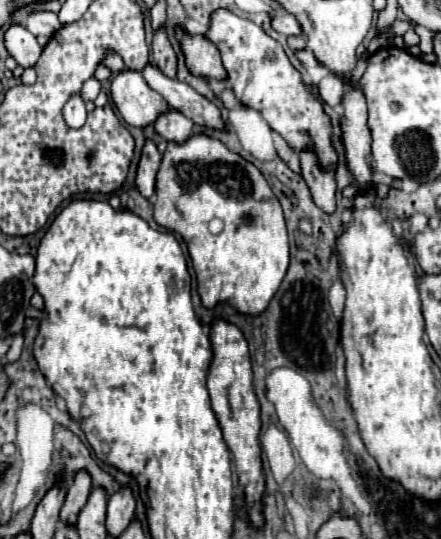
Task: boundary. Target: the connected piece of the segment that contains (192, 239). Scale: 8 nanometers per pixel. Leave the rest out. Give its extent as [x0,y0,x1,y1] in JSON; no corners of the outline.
[154,134,290,316]

